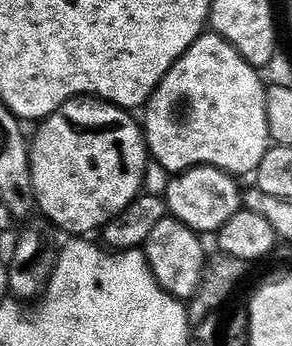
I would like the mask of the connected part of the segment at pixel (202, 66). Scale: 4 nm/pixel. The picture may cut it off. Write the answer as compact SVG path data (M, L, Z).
M203 34L186 52L171 66L171 70L159 82L149 98L148 104L144 105L145 120L143 119L143 131L145 134L145 146L149 149L150 157L157 160L169 171L169 174L180 174L188 172L190 168L218 168L232 174L234 177L242 178L248 174L256 173L259 162L269 153L271 141L269 138L269 123L267 122L267 102L265 101L266 85L261 85L258 69L253 68L246 60L235 51L222 36L216 34Z

